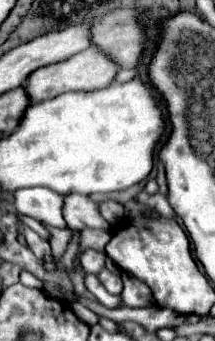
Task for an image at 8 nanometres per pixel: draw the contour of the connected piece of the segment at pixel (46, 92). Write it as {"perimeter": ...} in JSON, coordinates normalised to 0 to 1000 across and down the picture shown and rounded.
{"perimeter":[[[419,132],[409,144],[335,161],[307,179],[279,179],[279,185],[251,185],[251,191],[214,191],[214,196],[167,202],[130,226],[112,261],[140,279],[140,290],[158,302],[177,302],[177,296],[251,290],[251,284],[270,284],[270,279],[288,279],[307,267],[428,267],[428,261],[502,255],[530,238],[540,214],[549,214],[549,191],[530,185],[530,173],[512,161],[493,161],[465,138]]]}

